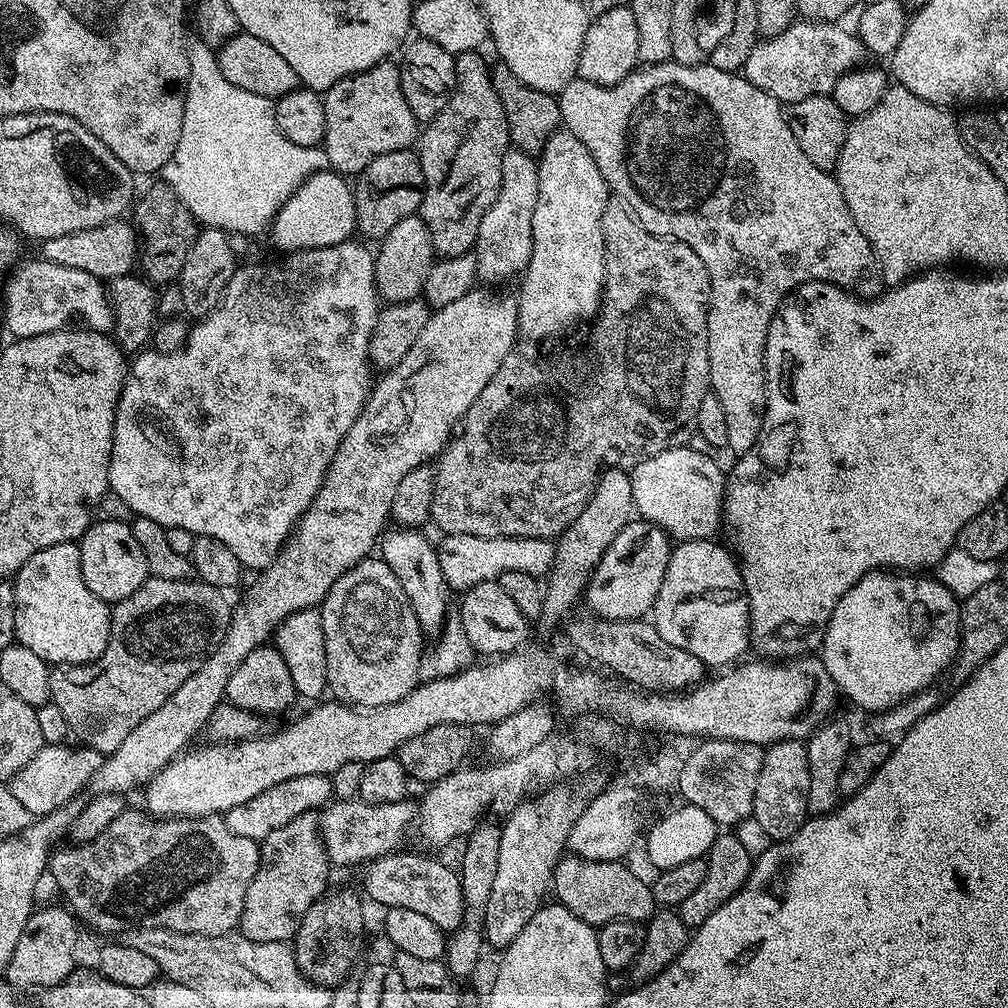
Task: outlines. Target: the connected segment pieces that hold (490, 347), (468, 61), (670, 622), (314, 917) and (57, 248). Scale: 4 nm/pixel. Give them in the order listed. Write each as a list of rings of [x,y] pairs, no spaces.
[[[470,291],[458,298],[458,302],[450,302],[450,306],[435,309],[429,315],[426,326],[422,326],[422,334],[418,334],[414,346],[410,346],[406,358],[402,358],[398,366],[387,369],[381,375],[384,377],[381,380],[379,377],[373,383],[368,401],[338,446],[314,502],[301,516],[299,524],[276,556],[276,561],[257,575],[260,577],[253,582],[252,588],[245,590],[244,604],[237,608],[235,605],[231,609],[228,629],[222,642],[218,642],[206,662],[202,662],[202,666],[198,666],[198,670],[190,674],[190,678],[186,678],[186,682],[182,682],[182,686],[178,686],[178,690],[174,690],[174,694],[170,694],[170,698],[166,698],[166,702],[162,702],[162,706],[158,706],[150,718],[142,718],[142,722],[130,730],[130,735],[123,740],[122,746],[118,746],[118,750],[105,755],[90,785],[93,793],[129,794],[135,788],[143,789],[147,786],[171,760],[176,759],[195,741],[192,739],[200,730],[202,732],[205,729],[214,710],[225,699],[224,691],[230,682],[230,674],[242,666],[242,658],[261,647],[267,641],[264,639],[267,636],[269,639],[276,627],[290,614],[323,604],[334,582],[338,582],[346,570],[373,555],[385,531],[384,523],[389,523],[394,494],[398,494],[402,478],[406,478],[414,466],[422,466],[439,457],[444,445],[452,439],[464,415],[470,410],[474,398],[482,394],[486,382],[494,378],[498,366],[502,366],[504,359],[513,351],[512,343],[518,340],[517,297],[480,291]]]
[[[473,50],[470,52],[459,53],[459,55],[456,56],[456,84],[452,88],[450,98],[446,102],[446,106],[442,106],[442,110],[438,115],[433,118],[433,120],[429,120],[423,125],[422,131],[418,136],[418,155],[420,158],[420,165],[422,166],[422,174],[424,175],[424,197],[420,203],[418,215],[432,234],[433,253],[440,258],[445,256],[461,256],[463,252],[469,251],[469,249],[475,245],[478,226],[482,222],[486,210],[490,210],[494,198],[498,198],[498,190],[500,189],[500,183],[502,182],[502,158],[510,151],[506,114],[502,110],[502,102],[494,90],[490,64],[487,64],[487,62],[479,56],[480,54],[479,51]]]
[[[685,540],[673,547],[662,586],[658,590],[656,607],[650,613],[658,634],[662,634],[670,646],[678,646],[678,650],[694,654],[694,658],[701,660],[709,669],[739,661],[743,657],[740,655],[750,648],[748,597],[744,595],[740,566],[737,557],[729,549],[728,553],[722,545],[716,543],[712,540]]]
[[[340,888],[337,892],[329,890],[318,897],[314,906],[306,910],[291,945],[298,970],[302,970],[307,980],[323,988],[336,988],[349,979],[353,975],[352,967],[360,956],[360,947],[364,944],[365,901],[361,893],[356,892]]]
[[[121,218],[119,220],[111,220],[110,222],[106,222],[102,226],[98,226],[97,228],[91,228],[90,230],[78,230],[74,234],[62,234],[62,238],[50,238],[49,240],[43,241],[42,248],[44,248],[44,252],[42,252],[43,259],[46,259],[51,264],[57,264],[58,266],[72,266],[74,270],[84,270],[86,274],[94,274],[97,278],[105,282],[111,282],[116,279],[118,276],[127,276],[129,273],[133,271],[132,268],[136,264],[136,256],[138,260],[138,253],[141,251],[142,244],[138,239],[138,232],[135,227],[131,223],[127,224],[127,219]]]

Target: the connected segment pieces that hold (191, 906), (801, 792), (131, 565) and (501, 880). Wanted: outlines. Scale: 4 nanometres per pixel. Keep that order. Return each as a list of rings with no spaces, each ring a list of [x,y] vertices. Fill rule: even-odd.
[[[125,810],[91,844],[57,847],[51,853],[50,876],[52,872],[53,882],[64,895],[63,903],[81,921],[84,919],[90,927],[100,932],[119,934],[129,928],[169,928],[175,932],[203,936],[235,933],[240,927],[246,890],[260,868],[259,843],[250,838],[238,838],[238,834],[230,831],[220,816],[149,822],[145,813],[140,812]]]
[[[799,739],[779,740],[776,744],[769,744],[754,786],[751,818],[766,830],[773,841],[787,840],[809,815],[809,790],[810,770],[806,762],[805,745]]]
[[[96,520],[80,537],[80,565],[86,586],[98,599],[115,602],[130,598],[138,586],[149,579],[146,557],[135,540],[131,527],[122,520]]]
[[[552,786],[536,794],[541,796],[533,795],[531,798],[521,800],[517,808],[507,815],[505,820],[508,821],[500,828],[498,870],[494,873],[494,886],[490,889],[490,898],[484,903],[482,913],[482,935],[485,941],[491,947],[493,944],[497,950],[503,950],[510,942],[514,942],[514,938],[522,934],[522,926],[526,926],[526,922],[530,922],[530,918],[534,918],[536,911],[545,903],[544,895],[548,896],[550,892],[553,865],[565,851],[570,830],[574,822],[578,822],[578,814],[582,814],[584,809],[585,797],[580,797],[578,793],[571,792],[568,788],[560,787],[564,786]]]

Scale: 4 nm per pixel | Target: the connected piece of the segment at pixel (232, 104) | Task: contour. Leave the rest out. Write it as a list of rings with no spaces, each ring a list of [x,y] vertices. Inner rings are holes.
[[[193,43],[189,47],[188,57],[190,78],[188,93],[184,96],[182,138],[178,138],[178,146],[162,170],[163,183],[172,187],[176,197],[201,225],[221,228],[229,234],[237,232],[240,236],[256,236],[271,225],[276,211],[304,181],[315,172],[325,171],[329,167],[328,156],[323,147],[294,146],[294,142],[278,130],[273,101],[226,82],[222,70],[218,70],[216,52],[209,45]]]

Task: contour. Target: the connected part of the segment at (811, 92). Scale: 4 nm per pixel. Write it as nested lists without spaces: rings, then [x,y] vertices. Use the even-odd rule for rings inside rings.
[[[793,22],[782,34],[761,39],[750,50],[750,58],[746,58],[744,79],[781,102],[829,95],[834,82],[866,56],[859,35],[840,26],[836,22]]]

